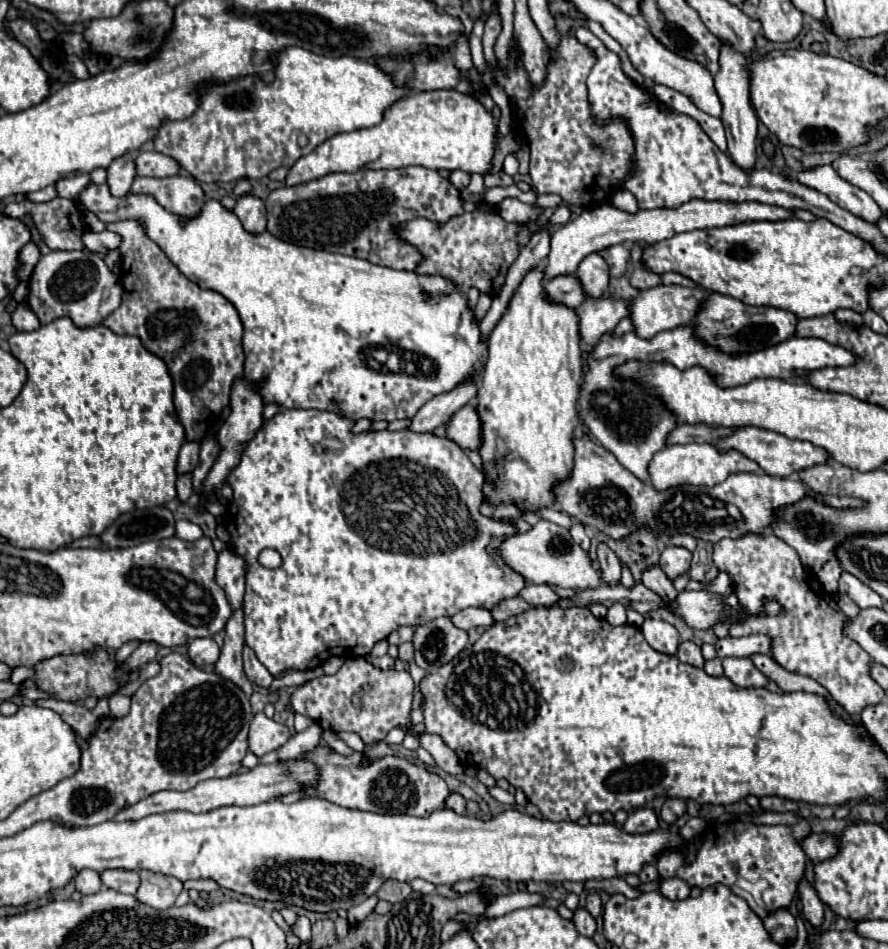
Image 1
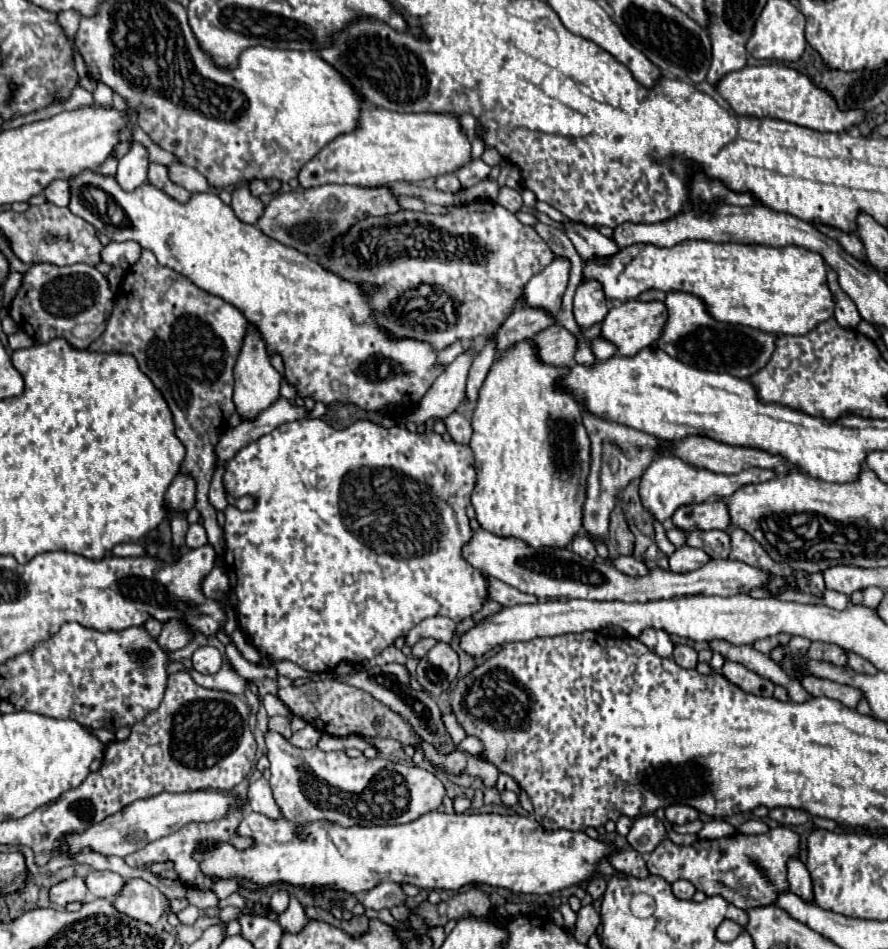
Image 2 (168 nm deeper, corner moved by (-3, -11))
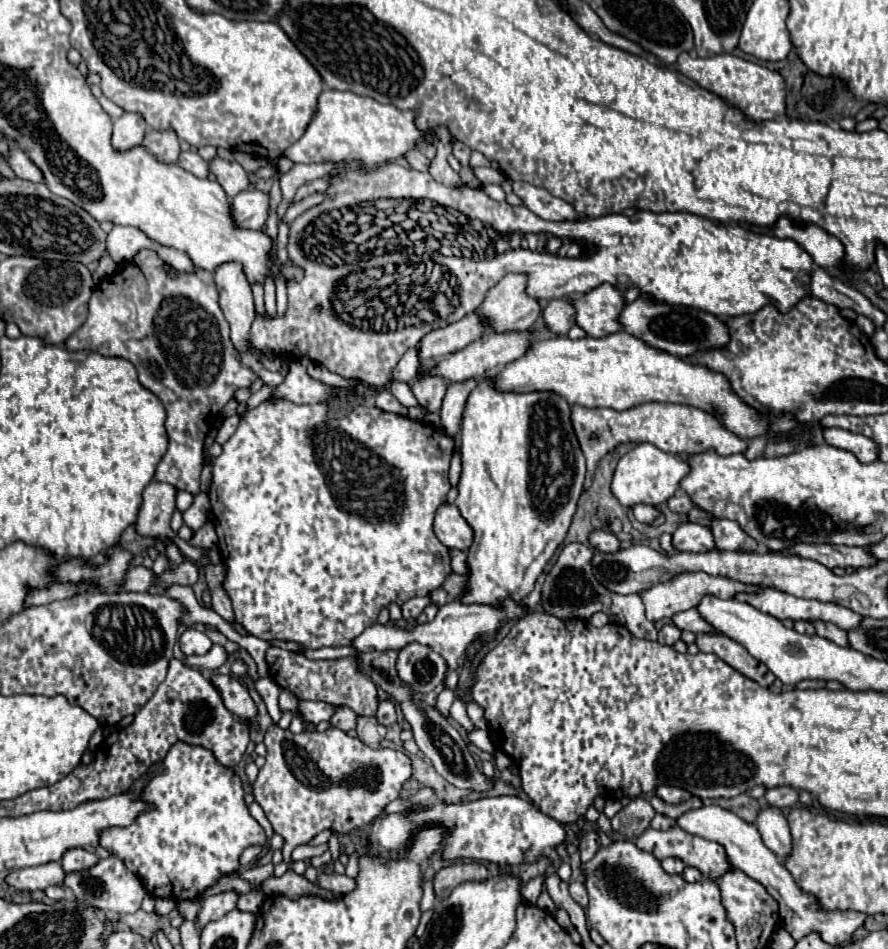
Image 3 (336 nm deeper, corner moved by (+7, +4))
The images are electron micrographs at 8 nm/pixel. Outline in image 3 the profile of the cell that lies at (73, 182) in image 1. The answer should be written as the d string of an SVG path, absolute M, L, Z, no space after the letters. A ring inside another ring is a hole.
M10 146L8 154L6 154L6 162L18 178L24 178L30 182L44 182L42 172L30 162L30 158L18 146Z

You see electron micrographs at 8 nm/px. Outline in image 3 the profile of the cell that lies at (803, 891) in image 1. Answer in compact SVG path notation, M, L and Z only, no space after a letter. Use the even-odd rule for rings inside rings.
M764 806L758 812L756 818L756 828L762 836L762 842L778 856L778 858L786 858L792 850L792 838L790 838L790 828L788 822L784 818L784 814L774 808L774 806Z

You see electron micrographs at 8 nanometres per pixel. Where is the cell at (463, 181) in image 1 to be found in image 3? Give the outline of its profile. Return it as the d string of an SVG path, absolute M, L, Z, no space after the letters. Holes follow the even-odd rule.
M410 150L410 152L406 152L406 162L410 164L410 168L414 168L414 170L420 170L420 172L426 172L428 170L428 164L430 164L430 160L420 152L420 150Z

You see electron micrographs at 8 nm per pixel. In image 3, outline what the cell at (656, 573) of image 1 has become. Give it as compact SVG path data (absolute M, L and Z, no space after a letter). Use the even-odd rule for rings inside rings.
M594 530L588 536L588 542L600 550L600 552L616 552L620 548L618 538L612 532L604 532L604 530Z

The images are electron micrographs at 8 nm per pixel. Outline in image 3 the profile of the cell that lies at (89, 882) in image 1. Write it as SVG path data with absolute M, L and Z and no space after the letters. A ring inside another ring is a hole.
M48 862L42 866L12 870L6 876L6 884L14 886L16 890L44 890L52 884L62 884L62 880L64 870L60 862Z

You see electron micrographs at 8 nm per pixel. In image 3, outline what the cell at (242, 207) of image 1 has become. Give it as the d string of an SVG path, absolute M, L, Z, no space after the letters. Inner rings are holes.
M214 156L210 160L210 172L216 176L216 180L230 198L248 188L246 170L234 160L222 160L220 156Z

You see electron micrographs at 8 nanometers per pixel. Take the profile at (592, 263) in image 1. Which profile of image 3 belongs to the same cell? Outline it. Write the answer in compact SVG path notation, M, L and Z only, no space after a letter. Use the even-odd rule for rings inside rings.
M568 298L550 300L550 304L542 310L542 318L554 334L566 334L574 326L574 308Z

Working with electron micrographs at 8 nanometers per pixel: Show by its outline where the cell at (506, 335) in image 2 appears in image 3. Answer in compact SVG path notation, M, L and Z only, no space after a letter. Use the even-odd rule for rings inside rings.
M468 314L466 318L448 324L446 328L436 328L430 334L426 334L418 342L418 360L424 362L448 356L450 352L466 348L466 344L478 340L484 332L486 324L482 324L476 314Z

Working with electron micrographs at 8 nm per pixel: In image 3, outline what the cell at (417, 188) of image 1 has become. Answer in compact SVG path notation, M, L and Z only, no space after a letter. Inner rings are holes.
M246 190L230 198L230 216L234 226L260 230L268 218L268 194L258 190Z

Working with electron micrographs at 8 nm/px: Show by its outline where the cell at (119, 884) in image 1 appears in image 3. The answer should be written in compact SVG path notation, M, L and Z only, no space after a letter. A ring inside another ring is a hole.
M70 848L64 852L64 856L60 860L64 872L80 872L80 870L92 868L96 862L98 862L98 856L84 848Z

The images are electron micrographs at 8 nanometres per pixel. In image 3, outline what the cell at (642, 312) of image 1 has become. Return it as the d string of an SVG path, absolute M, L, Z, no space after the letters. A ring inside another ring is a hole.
M600 284L598 288L572 298L572 306L576 310L576 326L592 338L602 338L622 330L618 316L624 308L624 298L610 284Z

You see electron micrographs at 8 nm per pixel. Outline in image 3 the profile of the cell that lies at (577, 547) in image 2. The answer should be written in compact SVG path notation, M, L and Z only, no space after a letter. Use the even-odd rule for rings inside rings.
M578 542L562 548L558 560L550 568L550 574L546 574L546 578L544 578L540 610L544 614L556 616L564 622L566 620L588 620L592 614L604 612L608 616L616 616L616 620L620 624L624 624L632 636L638 636L644 640L656 640L658 632L656 632L654 624L644 614L644 604L642 604L640 594L622 596L622 594L616 594L616 592L610 592L608 588L604 588L598 582L598 578L592 574L592 568L590 568L592 556L594 556L594 552L588 546L578 544Z

